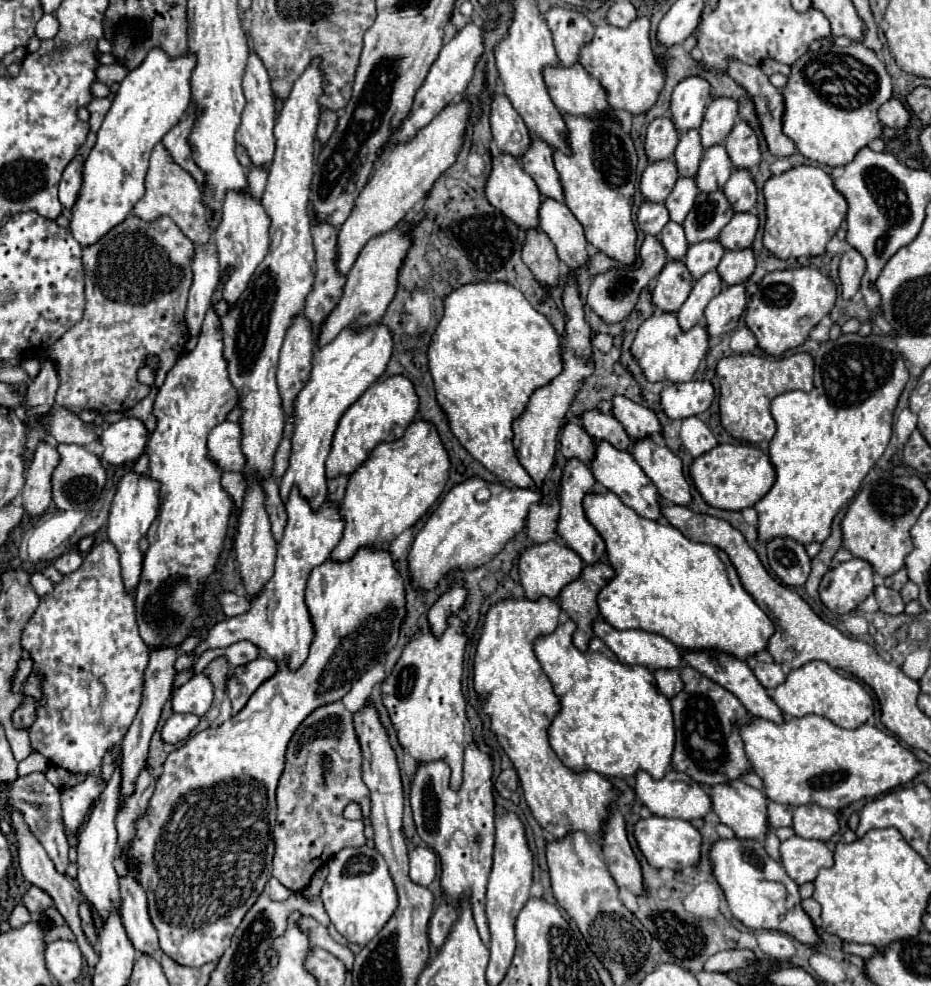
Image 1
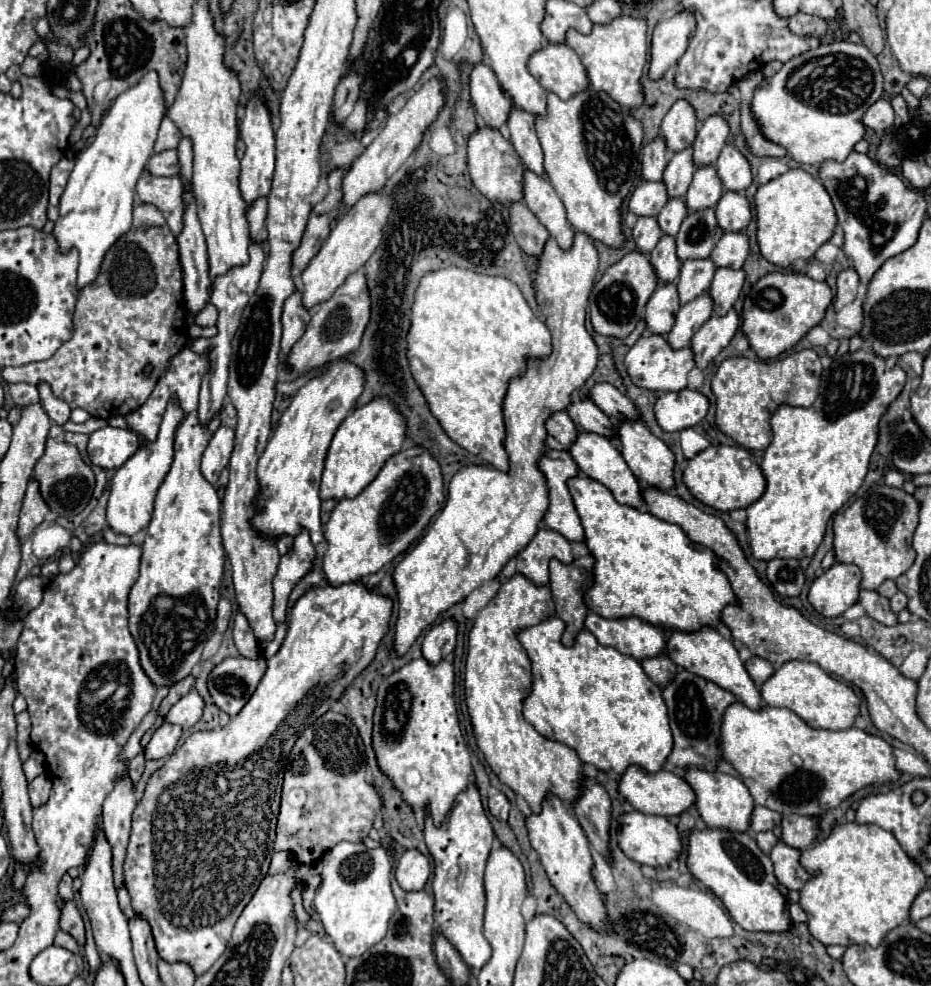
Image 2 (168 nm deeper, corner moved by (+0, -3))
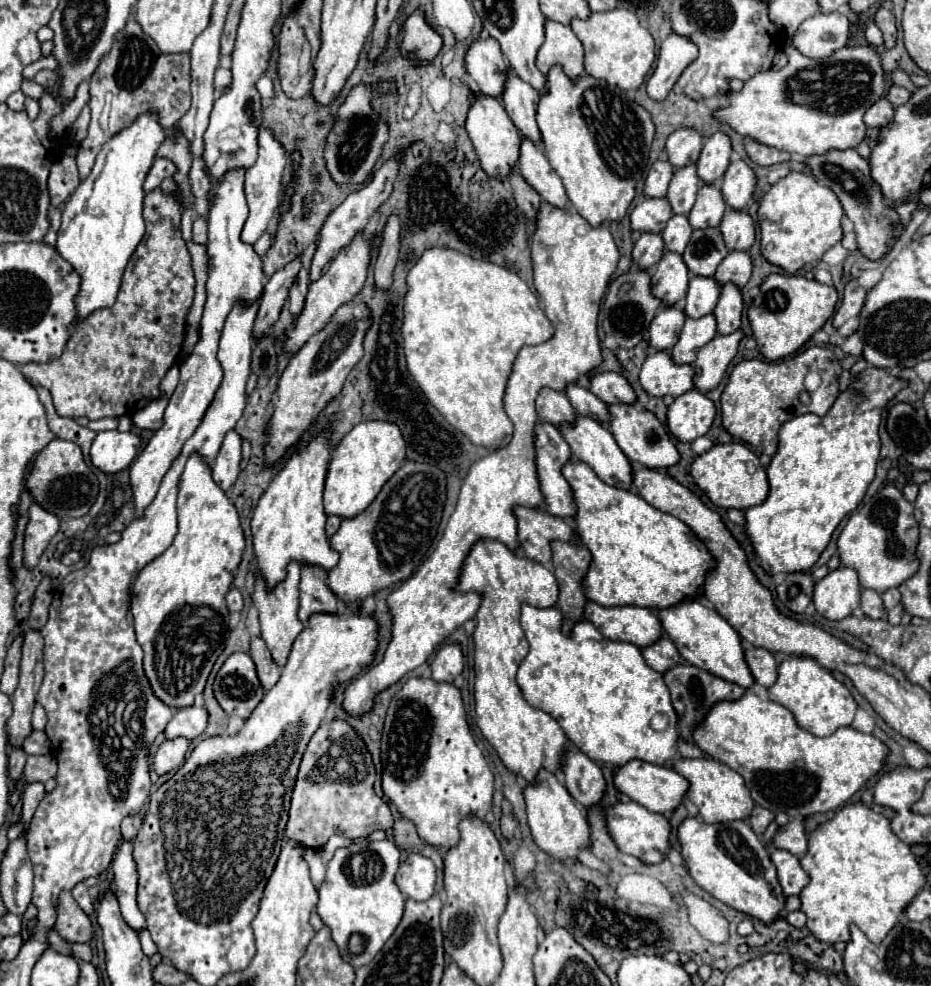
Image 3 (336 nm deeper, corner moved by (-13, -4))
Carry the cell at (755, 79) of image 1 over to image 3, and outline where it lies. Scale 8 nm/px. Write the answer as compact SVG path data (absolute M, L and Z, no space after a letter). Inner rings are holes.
M745 139L743 141L743 147L749 155L749 159L761 167L771 167L771 165L777 165L777 163L785 163L791 159L791 153L787 151L779 151L779 149L773 149L773 147L767 147L767 145L761 145L753 139Z

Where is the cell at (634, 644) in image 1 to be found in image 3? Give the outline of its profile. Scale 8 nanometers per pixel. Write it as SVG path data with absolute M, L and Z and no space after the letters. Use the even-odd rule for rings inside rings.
M587 601L583 617L593 623L607 639L627 641L641 649L661 637L659 617L645 607L603 607L595 601Z

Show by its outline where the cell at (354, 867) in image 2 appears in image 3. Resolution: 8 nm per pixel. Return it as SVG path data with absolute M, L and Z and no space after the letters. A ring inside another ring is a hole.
M387 839L337 849L327 863L327 873L319 887L317 913L331 929L331 939L341 959L355 969L373 961L403 917L405 899L393 879L397 867L399 849Z

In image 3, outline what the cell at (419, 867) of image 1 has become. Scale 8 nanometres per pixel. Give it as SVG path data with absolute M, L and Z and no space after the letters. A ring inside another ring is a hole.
M413 853L409 855L395 873L395 883L399 891L415 901L425 901L433 895L435 887L435 865L431 859Z

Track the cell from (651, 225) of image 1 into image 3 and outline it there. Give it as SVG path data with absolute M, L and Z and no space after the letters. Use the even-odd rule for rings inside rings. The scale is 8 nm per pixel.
M643 233L633 247L633 263L639 269L649 271L649 269L653 269L655 263L659 263L661 257L663 257L663 239L661 239L661 235Z

